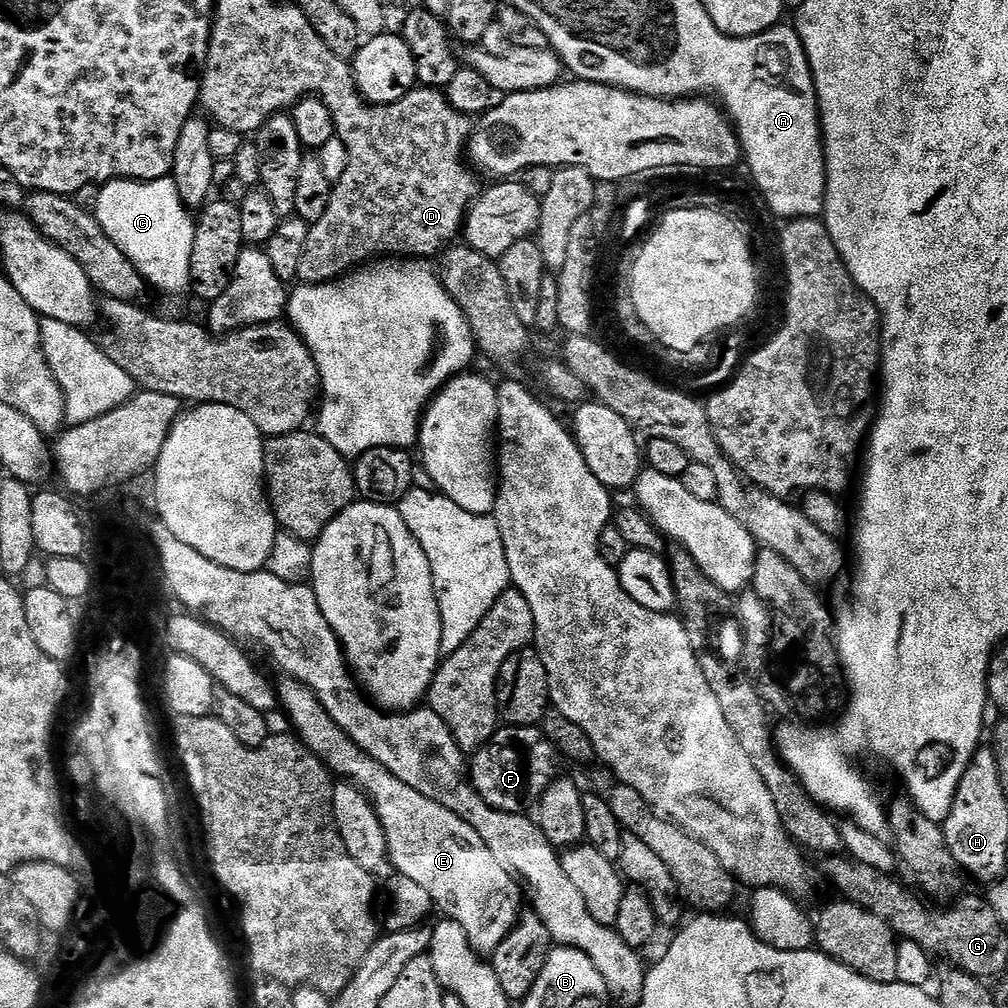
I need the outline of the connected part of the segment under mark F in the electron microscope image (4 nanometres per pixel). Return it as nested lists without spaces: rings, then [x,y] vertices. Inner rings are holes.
[[[500,726],[495,736],[481,746],[472,760],[471,784],[478,794],[491,808],[503,812],[523,813],[524,808],[539,805],[544,791],[557,779],[556,747],[545,738],[539,727],[517,728],[515,726]]]

